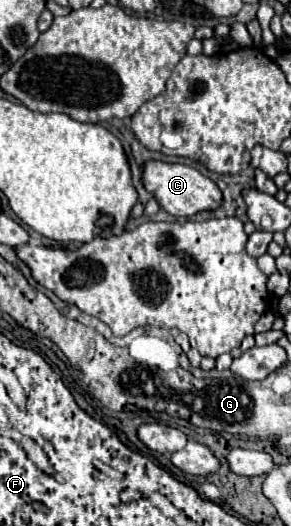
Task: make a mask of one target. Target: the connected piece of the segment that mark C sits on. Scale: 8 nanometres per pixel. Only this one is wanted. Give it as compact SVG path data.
M147 161L143 165L143 175L141 181L145 185L145 189L149 193L155 195L157 203L171 215L177 217L191 217L199 211L207 211L207 209L217 209L221 205L221 191L217 189L217 185L201 175L197 169L189 167L189 165L181 165L181 163L165 163L165 161Z

